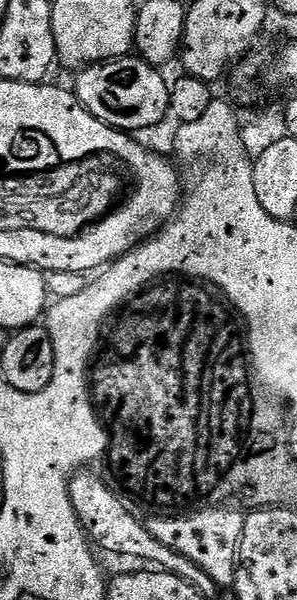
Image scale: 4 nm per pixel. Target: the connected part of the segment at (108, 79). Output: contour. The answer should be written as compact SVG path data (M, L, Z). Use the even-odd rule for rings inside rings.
M130 55L127 57L115 57L112 61L98 61L96 65L86 65L76 74L77 82L71 85L78 103L95 119L110 125L112 129L119 129L130 135L140 134L140 129L153 129L164 117L170 116L169 111L169 86L170 82L160 68L147 63L142 57Z

